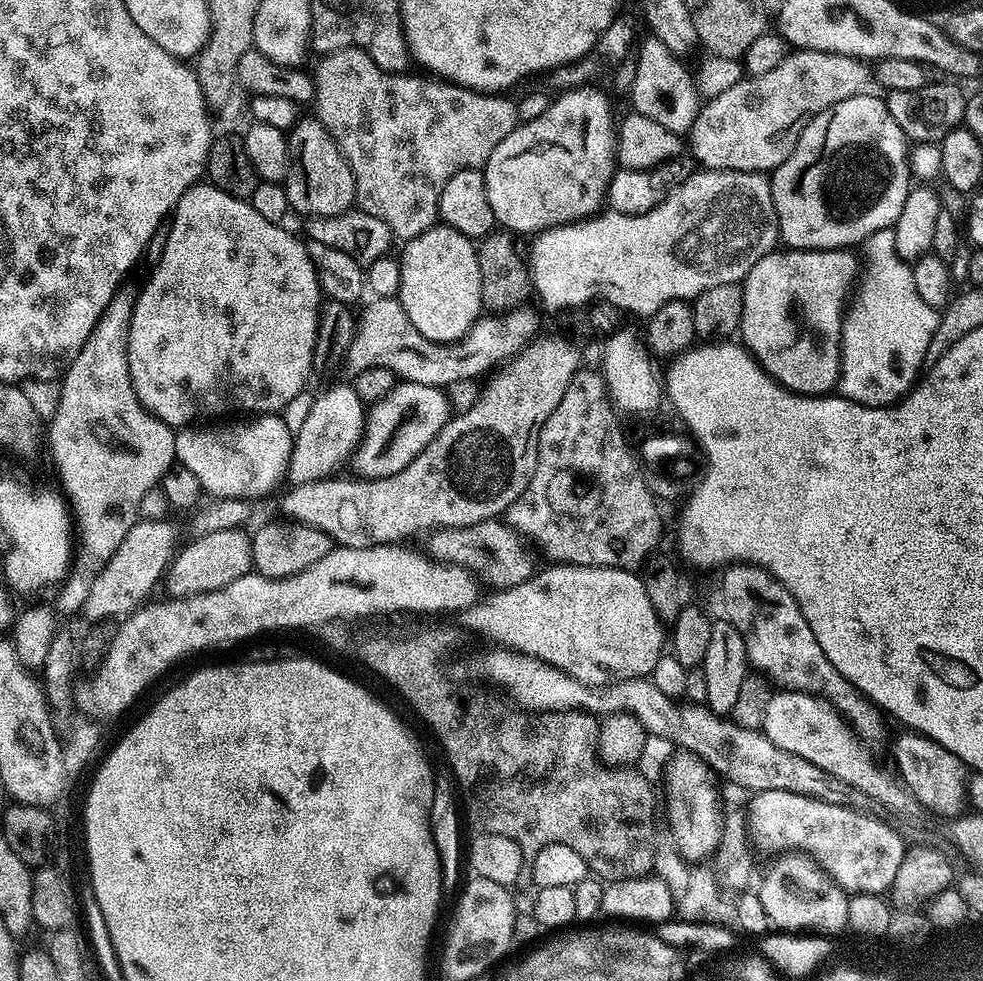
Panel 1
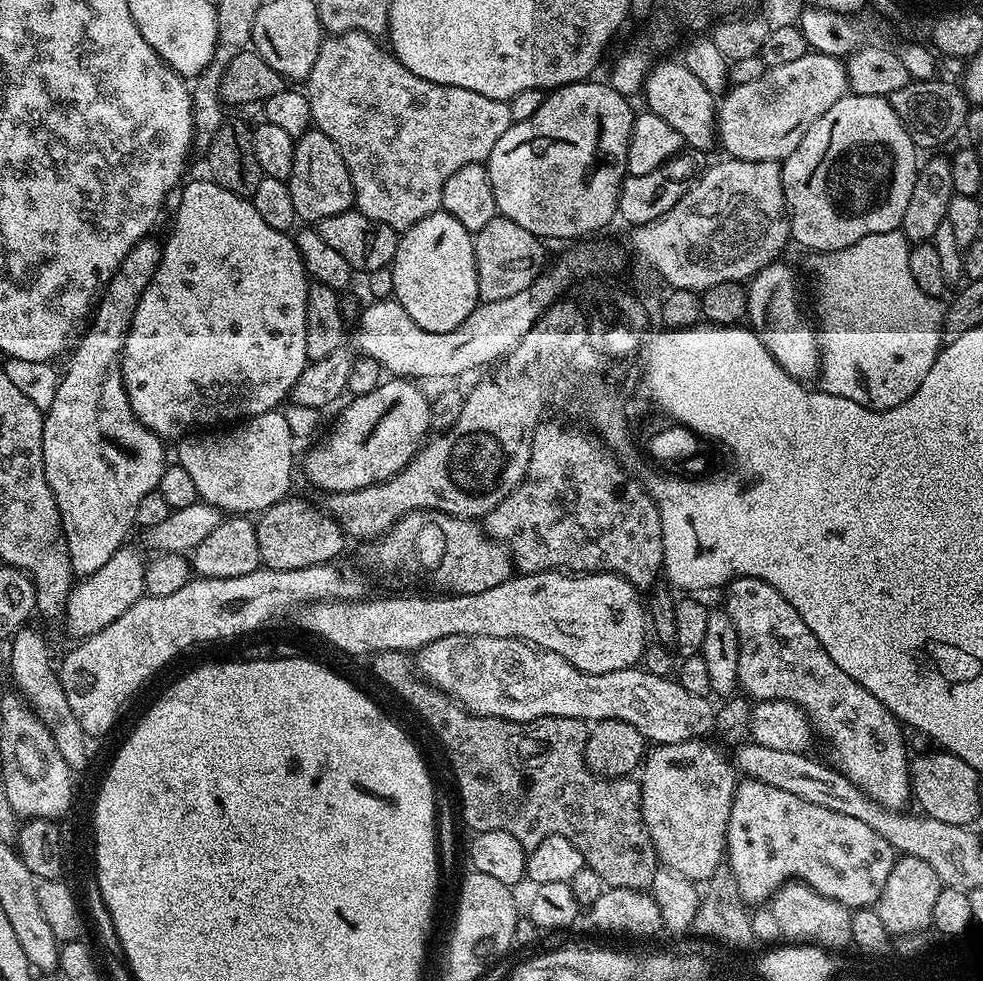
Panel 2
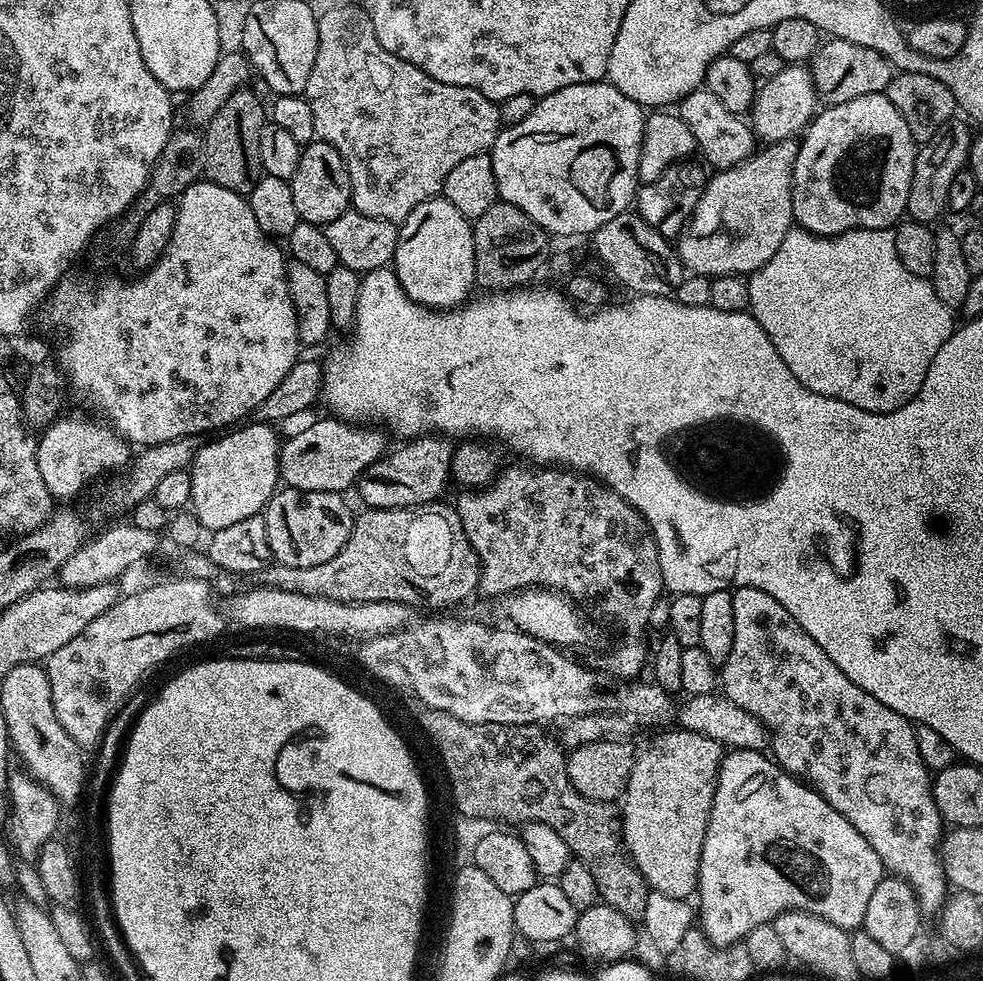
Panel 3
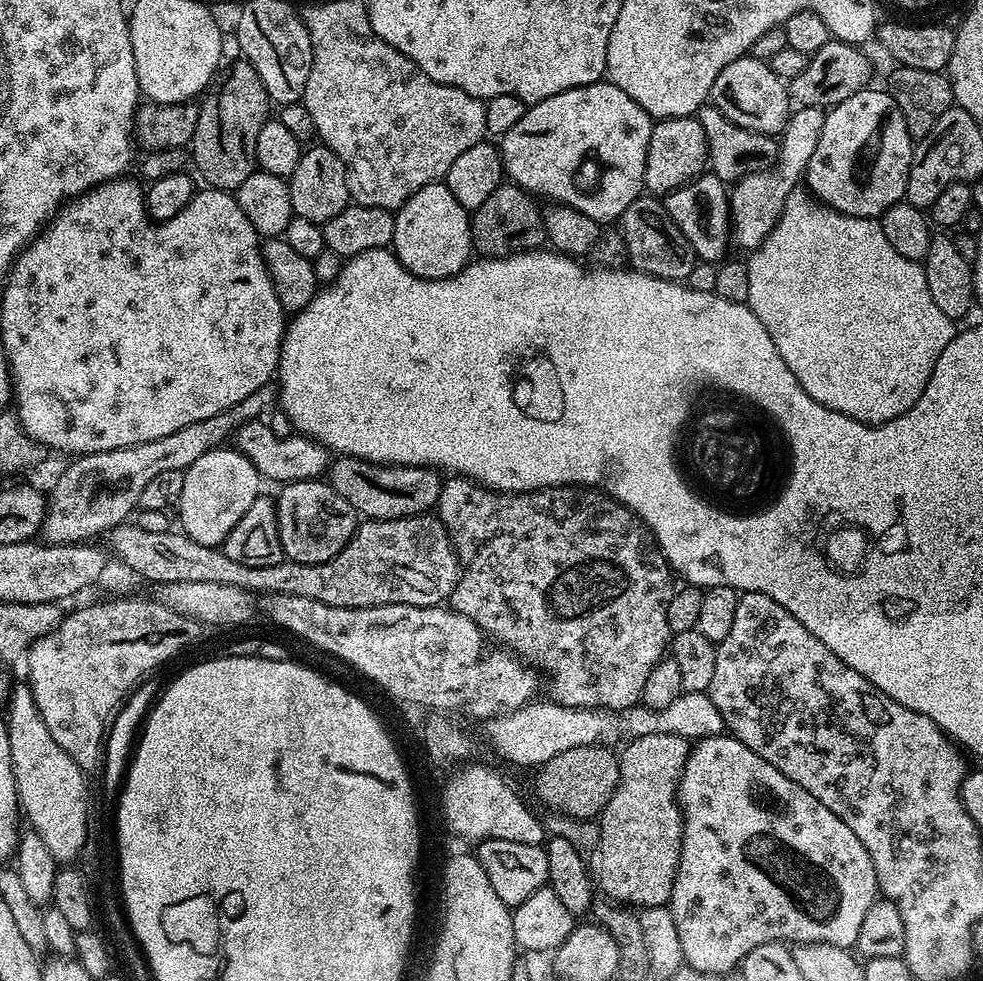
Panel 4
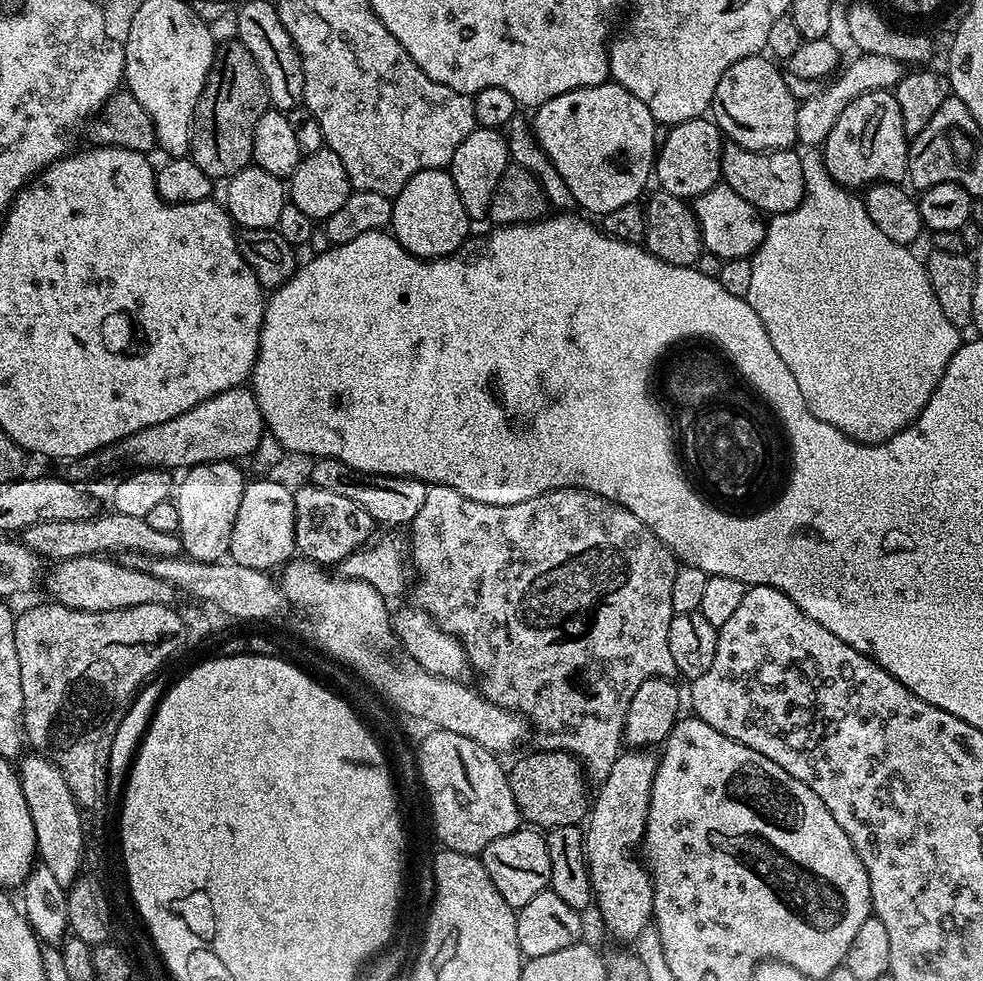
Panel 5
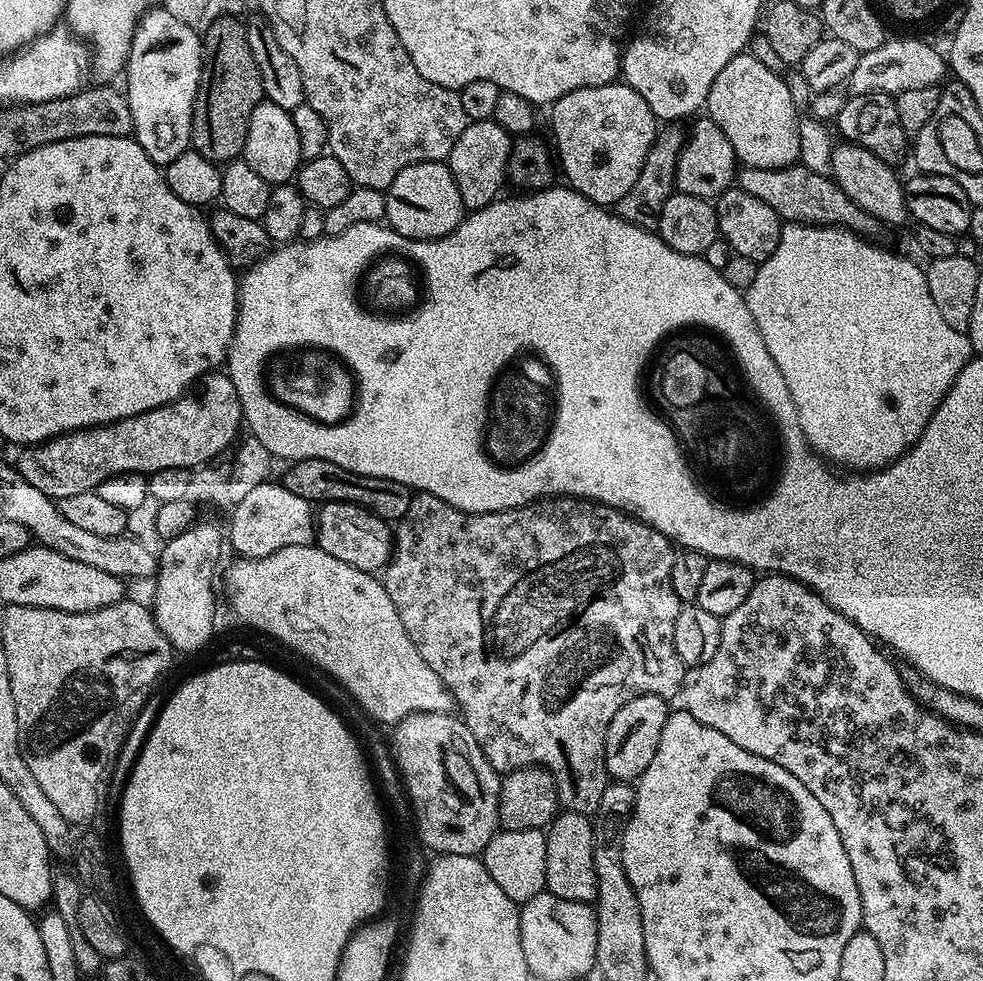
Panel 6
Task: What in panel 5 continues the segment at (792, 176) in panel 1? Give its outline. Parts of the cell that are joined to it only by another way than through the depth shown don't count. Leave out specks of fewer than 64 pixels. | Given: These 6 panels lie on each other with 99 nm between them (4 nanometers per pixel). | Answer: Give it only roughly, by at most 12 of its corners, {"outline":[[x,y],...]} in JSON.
{"outline":[[895,95],[854,98],[822,151],[830,178],[860,190],[908,174]]}

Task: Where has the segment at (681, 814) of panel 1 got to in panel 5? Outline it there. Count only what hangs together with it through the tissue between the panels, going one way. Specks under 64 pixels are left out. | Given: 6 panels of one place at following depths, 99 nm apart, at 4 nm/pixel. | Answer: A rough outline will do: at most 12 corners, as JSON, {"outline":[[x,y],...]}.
{"outline":[[624,750],[599,781],[584,859],[616,940],[652,919],[644,839],[658,763]]}

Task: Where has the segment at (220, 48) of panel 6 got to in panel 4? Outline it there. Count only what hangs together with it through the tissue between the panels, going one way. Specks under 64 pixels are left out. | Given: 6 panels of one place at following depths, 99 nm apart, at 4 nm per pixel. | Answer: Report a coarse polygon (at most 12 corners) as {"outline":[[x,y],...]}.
{"outline":[[243,58],[199,101],[190,160],[235,193],[257,171],[270,101]]}

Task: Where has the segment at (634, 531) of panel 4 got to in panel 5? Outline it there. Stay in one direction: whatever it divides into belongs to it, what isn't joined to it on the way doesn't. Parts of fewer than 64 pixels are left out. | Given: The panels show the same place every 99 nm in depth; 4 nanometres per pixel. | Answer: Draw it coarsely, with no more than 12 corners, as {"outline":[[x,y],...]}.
{"outline":[[559,488],[414,514],[415,607],[589,781],[677,675],[677,557]]}

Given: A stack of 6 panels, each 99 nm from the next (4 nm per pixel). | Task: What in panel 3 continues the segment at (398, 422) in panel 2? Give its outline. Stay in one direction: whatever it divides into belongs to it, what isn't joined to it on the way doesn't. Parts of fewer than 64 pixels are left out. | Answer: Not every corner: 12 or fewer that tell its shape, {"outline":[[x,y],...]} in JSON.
{"outline":[[318,418],[280,445],[280,479],[347,493],[385,455],[376,426]]}

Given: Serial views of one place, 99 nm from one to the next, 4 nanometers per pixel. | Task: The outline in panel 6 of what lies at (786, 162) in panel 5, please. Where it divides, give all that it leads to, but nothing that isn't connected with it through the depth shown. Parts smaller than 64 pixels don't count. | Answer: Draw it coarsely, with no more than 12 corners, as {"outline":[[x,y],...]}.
{"outline":[[799,162],[741,167],[738,186],[781,221],[876,238],[866,214],[828,176]]}

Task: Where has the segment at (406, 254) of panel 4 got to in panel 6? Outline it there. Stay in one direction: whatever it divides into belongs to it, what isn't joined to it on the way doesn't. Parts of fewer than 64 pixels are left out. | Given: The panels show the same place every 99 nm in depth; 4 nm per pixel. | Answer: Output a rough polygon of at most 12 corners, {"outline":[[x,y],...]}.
{"outline":[[438,160],[406,166],[386,189],[387,227],[449,236],[466,215]]}

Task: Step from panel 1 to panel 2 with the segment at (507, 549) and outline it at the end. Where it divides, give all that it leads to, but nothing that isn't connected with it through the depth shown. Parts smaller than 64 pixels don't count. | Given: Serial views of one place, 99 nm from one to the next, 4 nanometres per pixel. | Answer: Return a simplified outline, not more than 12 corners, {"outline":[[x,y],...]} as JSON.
{"outline":[[429,508],[372,546],[392,572],[424,567],[457,596],[514,575],[512,555],[475,519]]}

